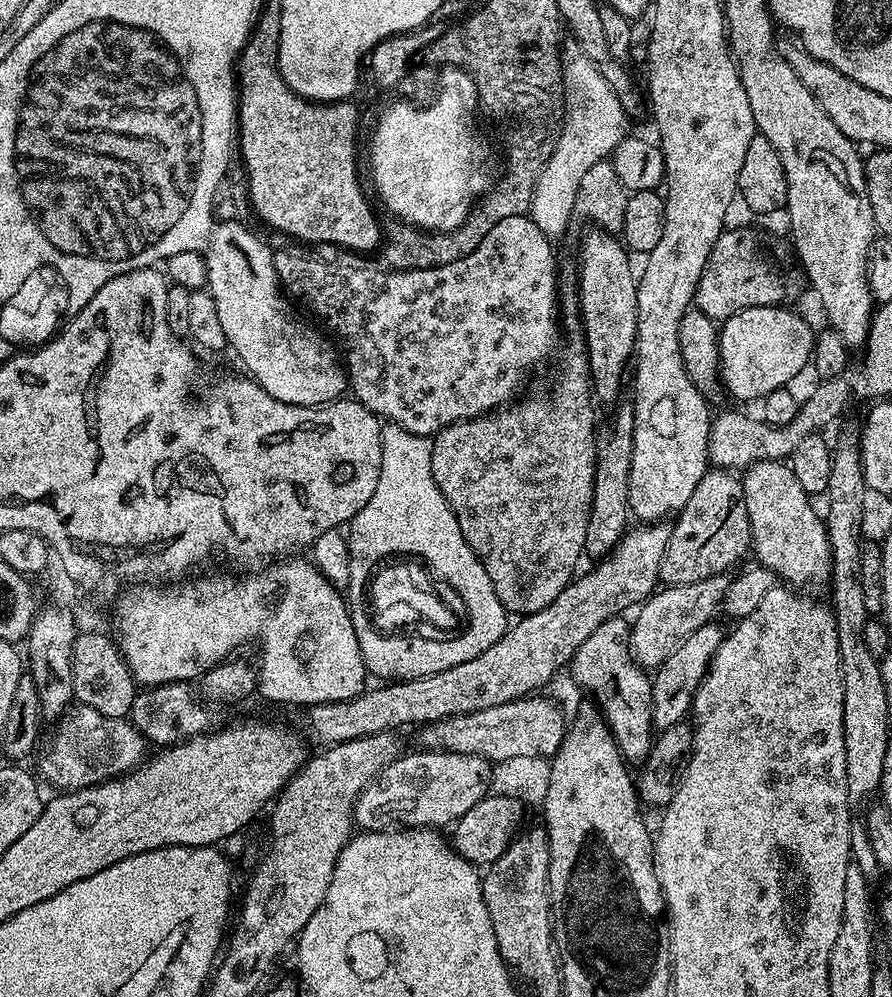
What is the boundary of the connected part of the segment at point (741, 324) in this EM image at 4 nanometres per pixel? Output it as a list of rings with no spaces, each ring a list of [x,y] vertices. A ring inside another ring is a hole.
[[[754,306],[736,312],[723,321],[720,333],[720,368],[722,380],[740,400],[752,400],[756,392],[767,394],[781,386],[787,385],[805,367],[809,367],[812,359],[814,329],[800,316],[792,312],[783,312],[780,306]]]

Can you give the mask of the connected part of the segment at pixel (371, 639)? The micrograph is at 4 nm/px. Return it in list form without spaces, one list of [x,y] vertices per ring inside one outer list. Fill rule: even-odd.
[[[388,422],[380,429],[380,445],[382,458],[374,492],[356,511],[346,528],[346,603],[354,622],[354,633],[358,634],[358,650],[365,669],[371,675],[373,672],[381,676],[384,682],[407,682],[413,678],[434,676],[443,668],[455,668],[455,661],[448,656],[445,659],[438,657],[441,656],[438,647],[424,640],[384,640],[384,636],[376,636],[376,632],[368,628],[364,612],[360,609],[360,584],[364,584],[368,564],[372,564],[380,552],[396,552],[396,548],[401,548],[403,552],[420,552],[420,556],[428,556],[428,560],[436,564],[436,572],[441,572],[452,585],[456,585],[458,598],[468,605],[474,621],[475,645],[489,643],[494,646],[508,631],[510,618],[498,602],[480,559],[462,538],[458,522],[434,482],[429,441],[408,432],[399,423]]]

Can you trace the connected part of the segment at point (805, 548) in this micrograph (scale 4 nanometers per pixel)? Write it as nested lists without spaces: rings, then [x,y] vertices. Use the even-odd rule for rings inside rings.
[[[762,459],[751,465],[752,476],[743,473],[744,501],[752,527],[751,543],[756,548],[756,556],[763,567],[775,572],[777,577],[788,580],[806,580],[812,584],[815,580],[827,577],[830,570],[830,555],[828,547],[828,536],[825,532],[825,521],[812,509],[813,502],[808,493],[804,492],[799,484],[792,484],[792,477],[784,472],[784,464],[776,468],[778,460]]]

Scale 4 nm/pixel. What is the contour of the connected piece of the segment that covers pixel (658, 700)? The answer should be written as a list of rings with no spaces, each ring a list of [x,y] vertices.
[[[709,622],[681,641],[672,654],[664,660],[659,668],[655,669],[652,680],[652,727],[656,730],[663,730],[681,723],[685,719],[684,714],[689,713],[693,705],[696,689],[708,675],[708,667],[720,649],[726,632],[720,629],[716,622]]]

